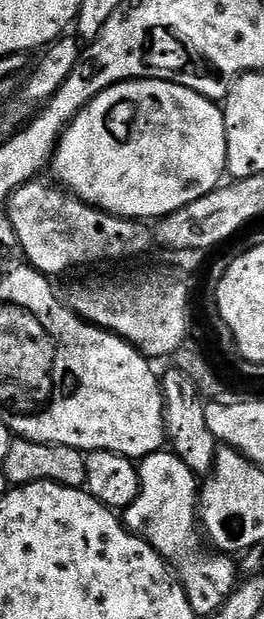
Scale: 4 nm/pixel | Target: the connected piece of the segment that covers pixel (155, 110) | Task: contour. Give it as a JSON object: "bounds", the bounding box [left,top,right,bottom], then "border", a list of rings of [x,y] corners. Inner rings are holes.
{"bounds":[54,79,228,221],"border":[[[129,79],[127,83],[116,83],[110,89],[98,93],[98,97],[94,97],[94,101],[90,101],[88,107],[83,107],[73,117],[60,137],[54,156],[55,163],[56,175],[60,178],[59,186],[67,189],[83,203],[89,203],[90,206],[96,207],[100,211],[108,211],[111,215],[121,215],[124,219],[155,221],[161,219],[163,215],[169,215],[182,209],[182,205],[190,205],[190,201],[198,201],[198,197],[206,197],[206,193],[215,191],[217,187],[221,186],[228,165],[224,112],[213,100],[202,97],[182,85],[174,85],[161,79]]]}

